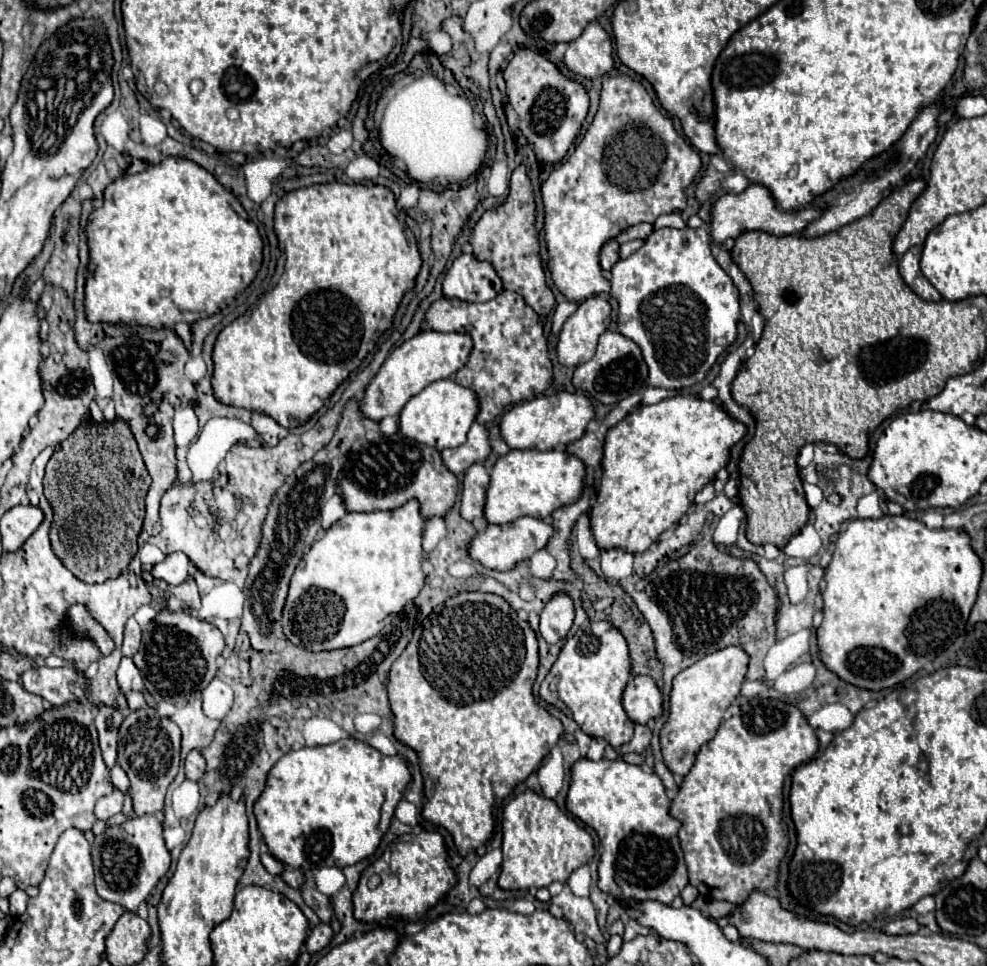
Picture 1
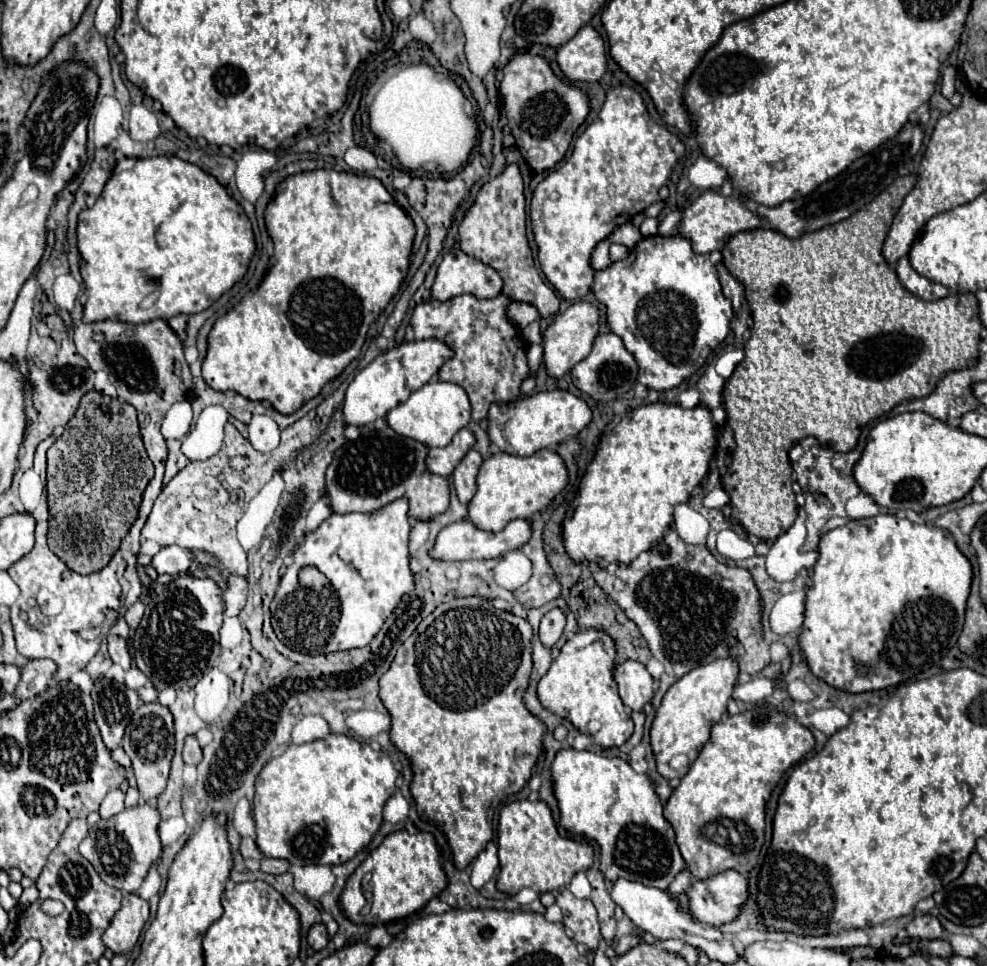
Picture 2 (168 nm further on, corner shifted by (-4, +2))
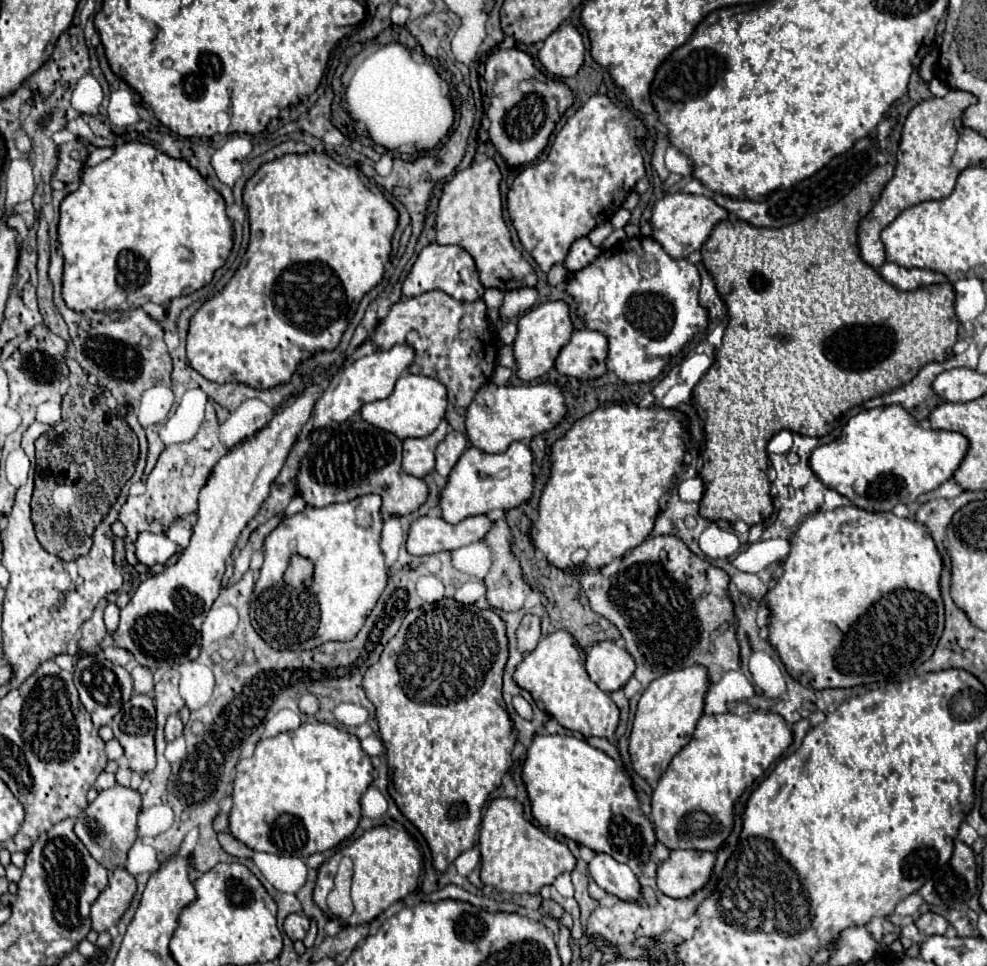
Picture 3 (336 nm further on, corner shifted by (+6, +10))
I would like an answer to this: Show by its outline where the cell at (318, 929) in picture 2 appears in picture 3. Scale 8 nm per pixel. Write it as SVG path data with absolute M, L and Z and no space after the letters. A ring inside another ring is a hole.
M292 914L284 920L284 932L288 934L290 940L304 940L308 926L310 926L310 920L304 914Z

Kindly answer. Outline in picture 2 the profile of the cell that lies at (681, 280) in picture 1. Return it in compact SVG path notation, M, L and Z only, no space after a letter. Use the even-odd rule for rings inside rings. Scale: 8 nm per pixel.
M682 234L648 236L638 242L638 246L630 250L630 256L626 260L618 260L606 270L596 272L594 294L602 304L606 304L610 330L622 338L626 350L632 352L636 362L640 364L638 382L654 390L670 390L674 386L680 386L698 368L702 368L708 356L712 356L728 336L730 320L734 316L730 300L722 296L718 272L710 256L696 254L692 250L690 238Z

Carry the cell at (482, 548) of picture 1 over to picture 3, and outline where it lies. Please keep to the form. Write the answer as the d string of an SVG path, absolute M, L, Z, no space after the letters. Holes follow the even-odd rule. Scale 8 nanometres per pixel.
M440 508L431 509L425 516L412 520L406 550L412 556L434 554L442 550L454 550L472 542L484 540L492 522L486 516L468 516L458 524L448 524L441 516Z

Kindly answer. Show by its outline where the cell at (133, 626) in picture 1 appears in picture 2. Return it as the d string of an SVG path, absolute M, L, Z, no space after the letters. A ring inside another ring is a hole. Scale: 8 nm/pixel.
M142 602L132 604L132 606L126 610L126 614L124 614L124 618L126 618L126 622L128 622L130 628L136 628L136 626L140 624L142 616L144 616L144 604L142 604Z

